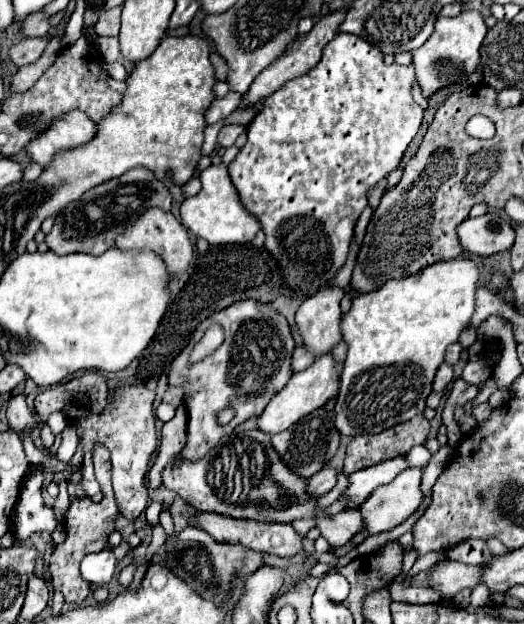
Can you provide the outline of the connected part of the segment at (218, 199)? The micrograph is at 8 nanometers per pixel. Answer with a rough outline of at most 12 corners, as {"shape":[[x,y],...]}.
{"shape":[[226,164],[200,172],[182,224],[210,244],[252,242],[262,228]]}

